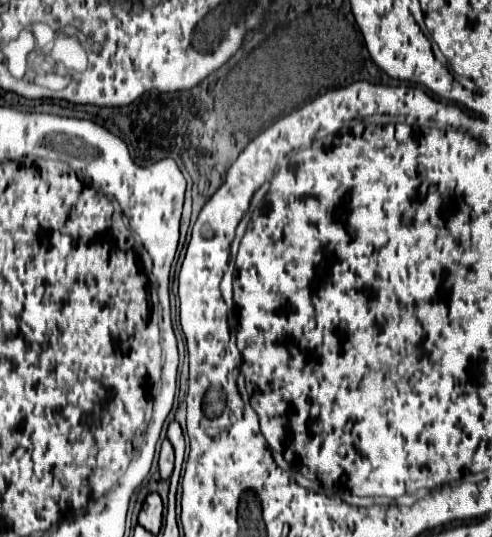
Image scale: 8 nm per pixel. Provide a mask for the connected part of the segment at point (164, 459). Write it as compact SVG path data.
M169 439L163 441L159 455L161 455L159 457L159 473L161 473L161 479L169 479L169 475L173 473L173 447L171 447Z

